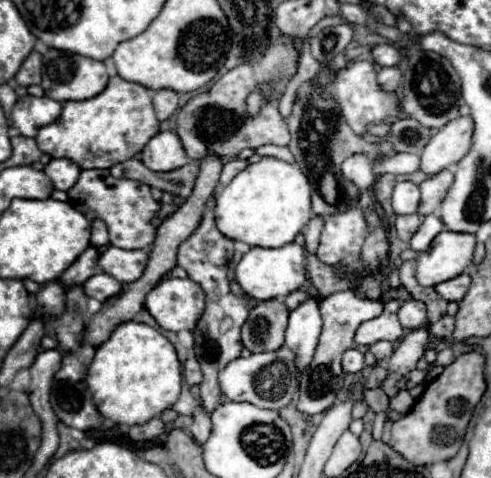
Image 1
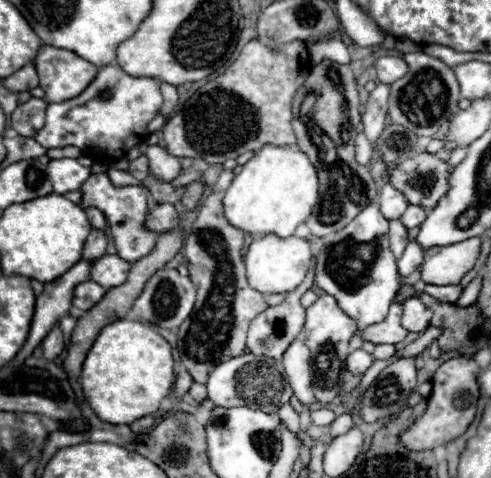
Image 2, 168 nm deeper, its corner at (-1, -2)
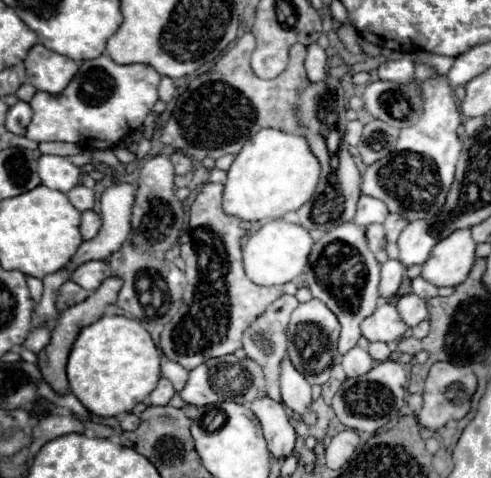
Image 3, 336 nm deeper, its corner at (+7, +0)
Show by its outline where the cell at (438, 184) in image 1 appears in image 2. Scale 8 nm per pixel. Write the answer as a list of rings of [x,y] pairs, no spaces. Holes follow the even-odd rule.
[[[410,206],[410,208],[402,214],[400,222],[402,222],[408,230],[412,230],[412,228],[420,226],[420,224],[424,222],[424,218],[426,218],[426,210],[422,210],[420,206]]]

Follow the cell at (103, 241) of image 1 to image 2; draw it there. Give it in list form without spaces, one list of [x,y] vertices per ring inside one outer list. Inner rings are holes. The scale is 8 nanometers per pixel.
[[[86,208],[86,216],[94,228],[100,228],[100,230],[106,228],[106,218],[98,208]]]

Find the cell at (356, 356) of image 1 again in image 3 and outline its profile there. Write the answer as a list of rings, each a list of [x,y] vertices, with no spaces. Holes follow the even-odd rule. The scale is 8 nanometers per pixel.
[[[354,346],[352,350],[348,350],[344,356],[342,356],[342,368],[348,376],[360,376],[360,374],[366,374],[368,370],[372,370],[374,366],[374,360],[370,358],[370,354],[360,348],[360,346]]]

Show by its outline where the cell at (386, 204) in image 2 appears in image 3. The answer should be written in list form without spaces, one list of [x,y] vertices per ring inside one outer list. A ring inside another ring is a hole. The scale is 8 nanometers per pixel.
[[[362,196],[360,202],[358,202],[358,212],[354,216],[354,222],[362,224],[362,226],[374,224],[374,222],[382,224],[388,214],[390,212],[384,206],[384,202],[380,202],[378,198],[372,198],[372,196]]]

